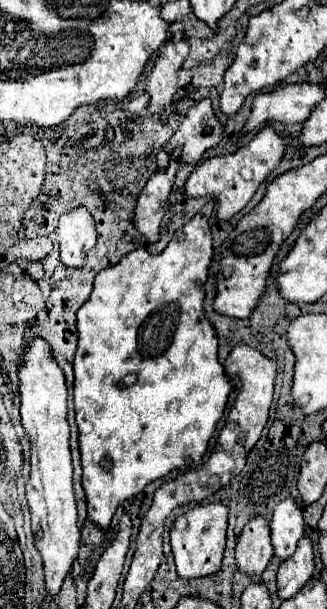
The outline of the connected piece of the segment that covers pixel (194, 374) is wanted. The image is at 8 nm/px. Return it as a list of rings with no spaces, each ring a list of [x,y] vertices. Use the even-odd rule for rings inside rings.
[[[209,201],[189,223],[185,223],[185,227],[175,233],[173,241],[159,255],[151,255],[147,249],[137,249],[137,251],[127,253],[117,265],[97,273],[95,287],[93,287],[89,299],[77,311],[79,349],[77,349],[77,357],[73,361],[73,369],[75,369],[75,421],[79,427],[79,451],[81,451],[81,465],[83,465],[83,489],[87,495],[87,511],[89,511],[89,519],[95,521],[101,529],[109,529],[111,517],[115,515],[117,507],[125,499],[131,499],[137,493],[141,493],[143,487],[149,485],[151,481],[171,473],[173,469],[185,467],[187,463],[193,466],[201,463],[201,459],[207,451],[209,439],[215,433],[217,421],[223,415],[227,397],[233,391],[233,383],[217,359],[217,351],[219,351],[217,331],[211,325],[211,321],[205,317],[205,311],[203,311],[203,299],[205,299],[203,285],[207,281],[207,271],[213,261],[213,235],[211,235],[211,225],[209,225],[211,213],[213,213],[213,201]],[[129,373],[135,373],[137,381],[131,387],[121,387],[121,379]]]

